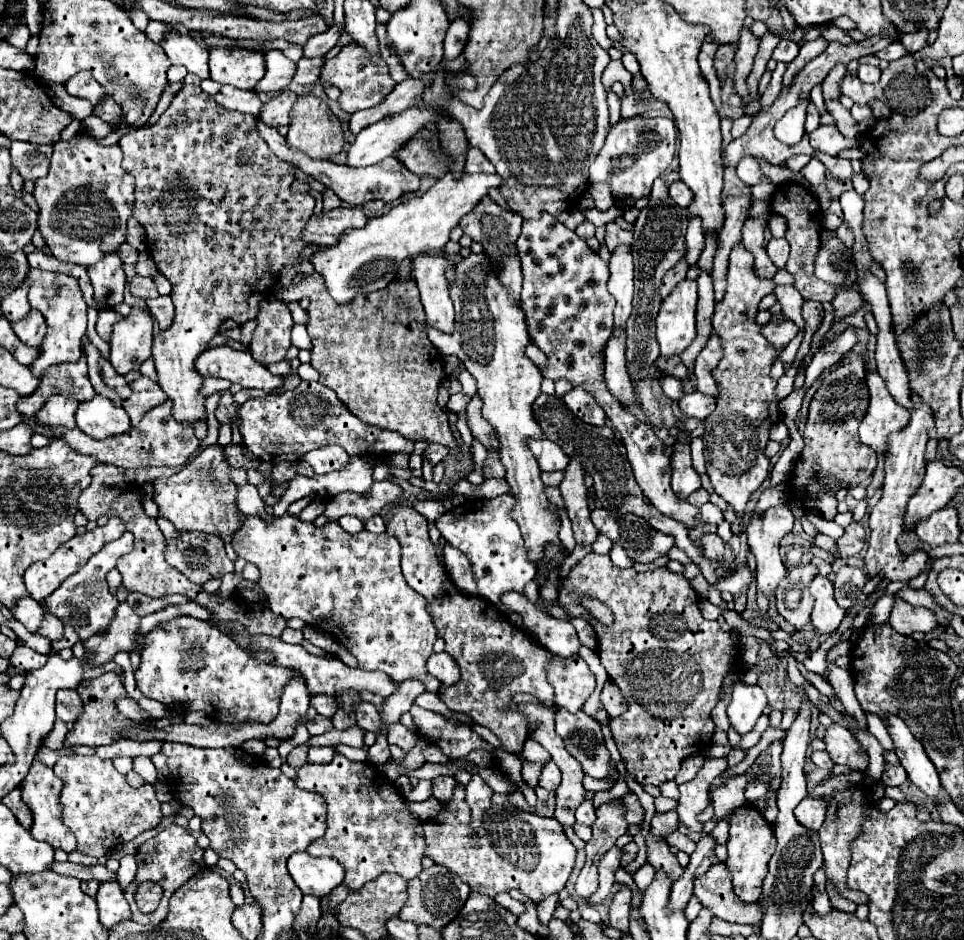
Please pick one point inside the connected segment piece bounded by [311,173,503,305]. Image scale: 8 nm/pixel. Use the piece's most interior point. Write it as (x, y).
(356, 264)

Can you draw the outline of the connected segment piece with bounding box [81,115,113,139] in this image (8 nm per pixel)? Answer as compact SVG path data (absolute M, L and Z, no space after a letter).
M91 115L91 119L85 119L81 125L83 125L83 131L87 131L89 135L99 137L99 139L101 139L101 137L107 137L107 135L113 133L111 125L105 123L103 119L97 119L95 115Z

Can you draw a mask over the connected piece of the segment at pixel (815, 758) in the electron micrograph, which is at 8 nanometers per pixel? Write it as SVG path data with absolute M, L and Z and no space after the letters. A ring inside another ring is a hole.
M813 751L813 753L811 753L811 761L813 761L819 769L825 769L825 771L831 771L831 769L833 769L833 761L829 759L829 753L827 753L827 751Z

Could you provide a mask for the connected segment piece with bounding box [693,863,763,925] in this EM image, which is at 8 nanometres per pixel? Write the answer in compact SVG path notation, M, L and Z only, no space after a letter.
M723 863L711 865L711 869L695 879L695 897L699 903L713 911L715 917L729 923L761 923L763 913L757 903L743 903L731 887L729 871Z

